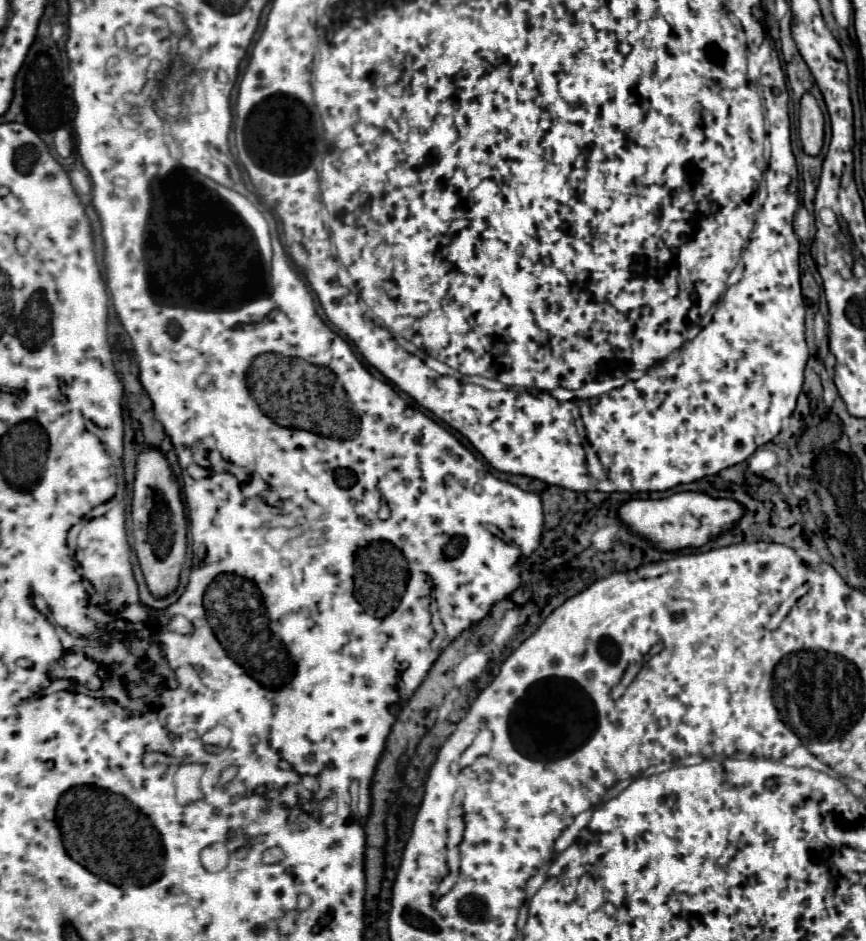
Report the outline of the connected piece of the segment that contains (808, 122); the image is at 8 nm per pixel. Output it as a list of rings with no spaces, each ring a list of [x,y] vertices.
[[[807,92],[801,98],[801,110],[799,110],[799,134],[803,150],[809,156],[819,154],[823,146],[823,112],[817,104],[817,100]]]

